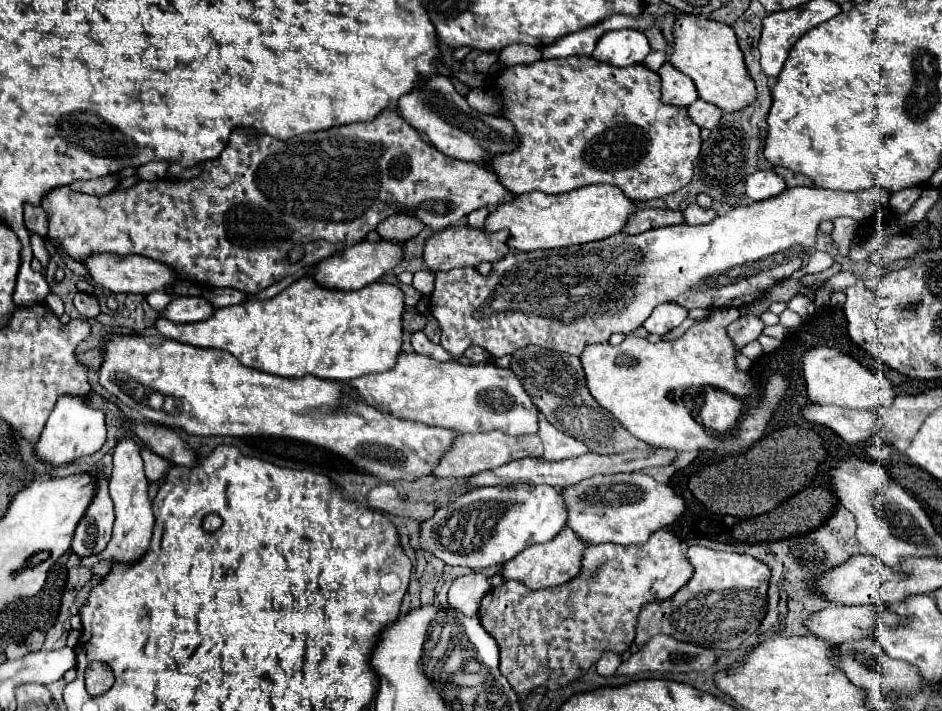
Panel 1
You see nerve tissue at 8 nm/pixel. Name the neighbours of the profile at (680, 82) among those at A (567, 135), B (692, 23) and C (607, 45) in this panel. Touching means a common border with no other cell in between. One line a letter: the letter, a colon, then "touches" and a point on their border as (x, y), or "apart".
A: touches (661, 96)
B: touches (686, 76)
C: apart

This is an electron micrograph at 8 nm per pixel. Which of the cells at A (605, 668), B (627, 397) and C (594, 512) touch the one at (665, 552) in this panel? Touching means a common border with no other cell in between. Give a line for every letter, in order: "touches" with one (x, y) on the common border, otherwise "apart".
A: touches (607, 652)
B: apart
C: touches (629, 544)

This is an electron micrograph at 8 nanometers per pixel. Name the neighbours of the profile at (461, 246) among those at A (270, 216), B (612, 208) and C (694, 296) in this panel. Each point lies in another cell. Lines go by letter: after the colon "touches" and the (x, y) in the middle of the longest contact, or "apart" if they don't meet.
A: touches (446, 227)
B: touches (499, 230)
C: touches (457, 267)

